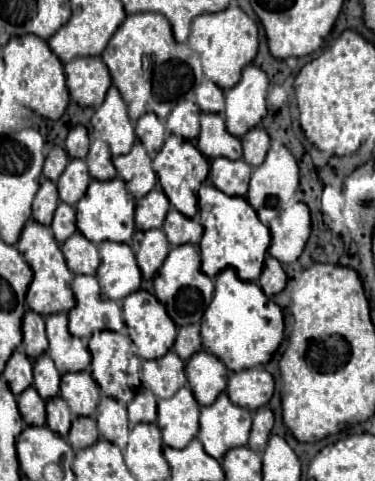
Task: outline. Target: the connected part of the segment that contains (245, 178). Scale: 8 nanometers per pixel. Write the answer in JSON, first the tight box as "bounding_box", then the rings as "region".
{"bounding_box":[211,157,251,197],"region":[[[217,157],[211,161],[211,181],[227,195],[245,197],[249,189],[249,177],[251,165],[247,165],[243,159],[229,161],[225,157]]]}

